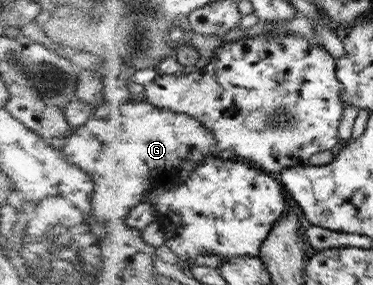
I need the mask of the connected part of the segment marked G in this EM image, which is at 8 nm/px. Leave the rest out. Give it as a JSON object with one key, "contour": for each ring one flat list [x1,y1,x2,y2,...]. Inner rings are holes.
{"contour":[[134,99,126,104,101,104,96,106,94,112,89,116,89,119,75,131,71,131,65,139,64,146,59,150,61,155,67,159,69,163,73,163,77,168,81,169,83,172,87,173,89,177,93,179,95,184,95,190,91,195,91,215,98,219,98,222,105,222,111,220,125,220,129,214,132,213,133,208,142,205,144,202,148,201,148,193,151,190,159,188,165,189,165,187,170,187,171,185,176,185,180,181,187,181,191,178,191,175,207,158,217,154,215,149,219,147,219,141,216,137,213,137,211,130,207,129,203,125,202,121,199,121,196,117,189,115,188,113,177,113,173,110,166,110,165,108,157,107,156,105,150,104,144,99]]}

